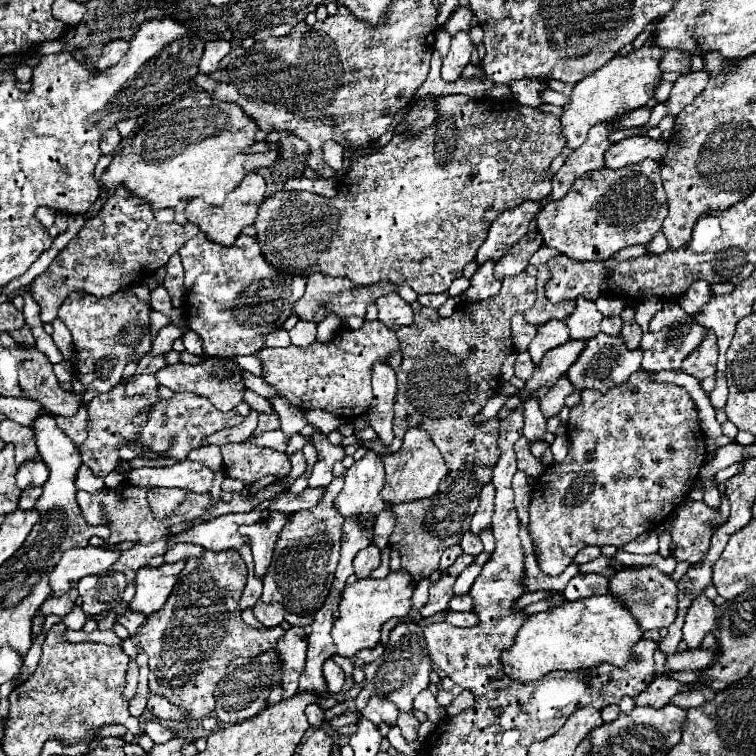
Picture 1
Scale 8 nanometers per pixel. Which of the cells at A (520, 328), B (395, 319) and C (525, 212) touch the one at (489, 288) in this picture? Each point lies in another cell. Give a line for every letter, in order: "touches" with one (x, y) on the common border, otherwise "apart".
A: apart
B: apart
C: touches (488, 260)

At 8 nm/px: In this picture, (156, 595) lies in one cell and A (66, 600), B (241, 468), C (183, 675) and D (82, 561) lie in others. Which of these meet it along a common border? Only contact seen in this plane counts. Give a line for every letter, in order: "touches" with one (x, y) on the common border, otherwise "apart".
A: apart
B: apart
C: touches (172, 590)
D: apart

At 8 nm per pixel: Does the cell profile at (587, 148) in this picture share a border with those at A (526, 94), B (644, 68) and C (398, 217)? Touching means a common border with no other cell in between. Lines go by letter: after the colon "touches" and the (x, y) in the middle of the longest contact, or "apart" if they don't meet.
A: apart
B: touches (589, 132)
C: touches (551, 185)

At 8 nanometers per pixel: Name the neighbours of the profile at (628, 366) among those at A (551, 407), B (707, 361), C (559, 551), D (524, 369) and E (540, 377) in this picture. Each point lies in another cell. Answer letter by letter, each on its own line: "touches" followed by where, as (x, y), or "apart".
A: touches (570, 382)
B: apart
C: touches (613, 386)
D: apart
E: touches (577, 358)

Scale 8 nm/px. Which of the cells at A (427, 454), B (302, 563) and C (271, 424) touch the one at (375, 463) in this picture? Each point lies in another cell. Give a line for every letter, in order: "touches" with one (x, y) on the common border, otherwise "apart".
A: touches (384, 481)
B: touches (336, 497)
C: apart

